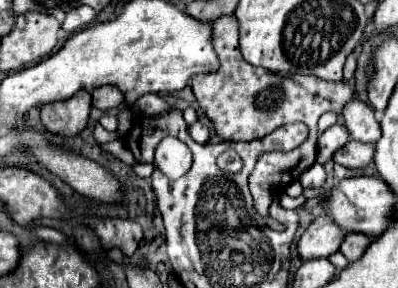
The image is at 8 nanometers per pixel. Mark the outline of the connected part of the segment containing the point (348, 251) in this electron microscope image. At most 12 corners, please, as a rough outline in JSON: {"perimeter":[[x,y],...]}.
{"perimeter":[[349,233],[341,253],[349,261],[357,261],[375,237]]}

